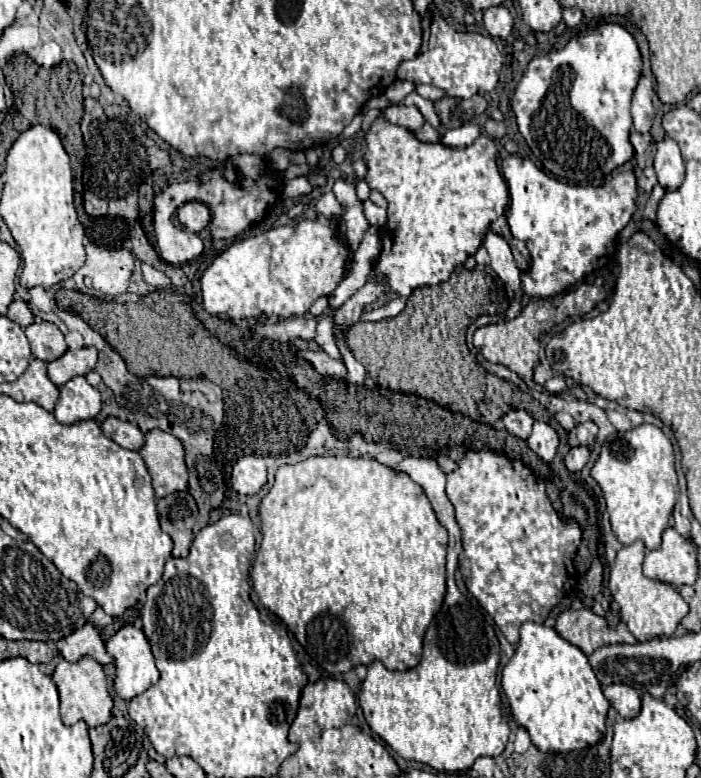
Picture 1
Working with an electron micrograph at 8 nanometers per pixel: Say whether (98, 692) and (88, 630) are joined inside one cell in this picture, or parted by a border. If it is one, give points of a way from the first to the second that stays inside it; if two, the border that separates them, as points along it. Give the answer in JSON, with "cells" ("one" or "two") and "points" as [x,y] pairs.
{"cells":"two","points":[[63,658],[68,660],[68,662],[75,662],[80,660],[82,656],[90,655],[96,662],[103,665]]}

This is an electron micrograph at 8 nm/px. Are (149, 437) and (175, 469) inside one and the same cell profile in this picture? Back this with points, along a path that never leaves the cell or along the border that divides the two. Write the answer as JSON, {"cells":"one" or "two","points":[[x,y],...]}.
{"cells":"one","points":[[164,455]]}

